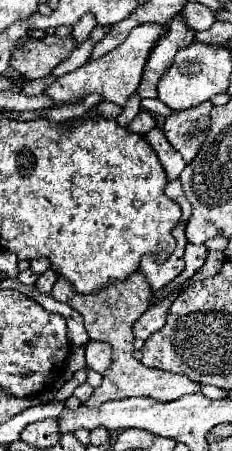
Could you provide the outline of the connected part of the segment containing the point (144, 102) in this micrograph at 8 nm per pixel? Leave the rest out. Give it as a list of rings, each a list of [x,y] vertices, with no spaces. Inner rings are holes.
[[[158,98],[156,99],[142,99],[140,102],[142,109],[147,110],[159,117],[167,117],[173,111],[171,108],[163,104]]]

